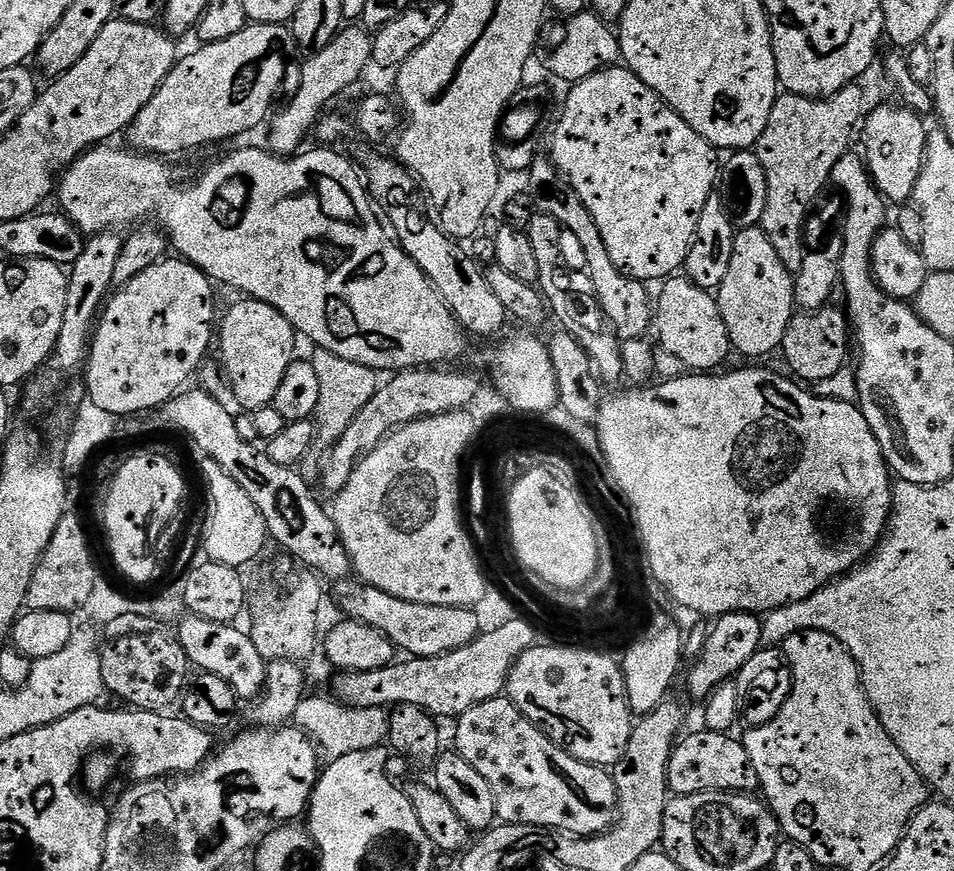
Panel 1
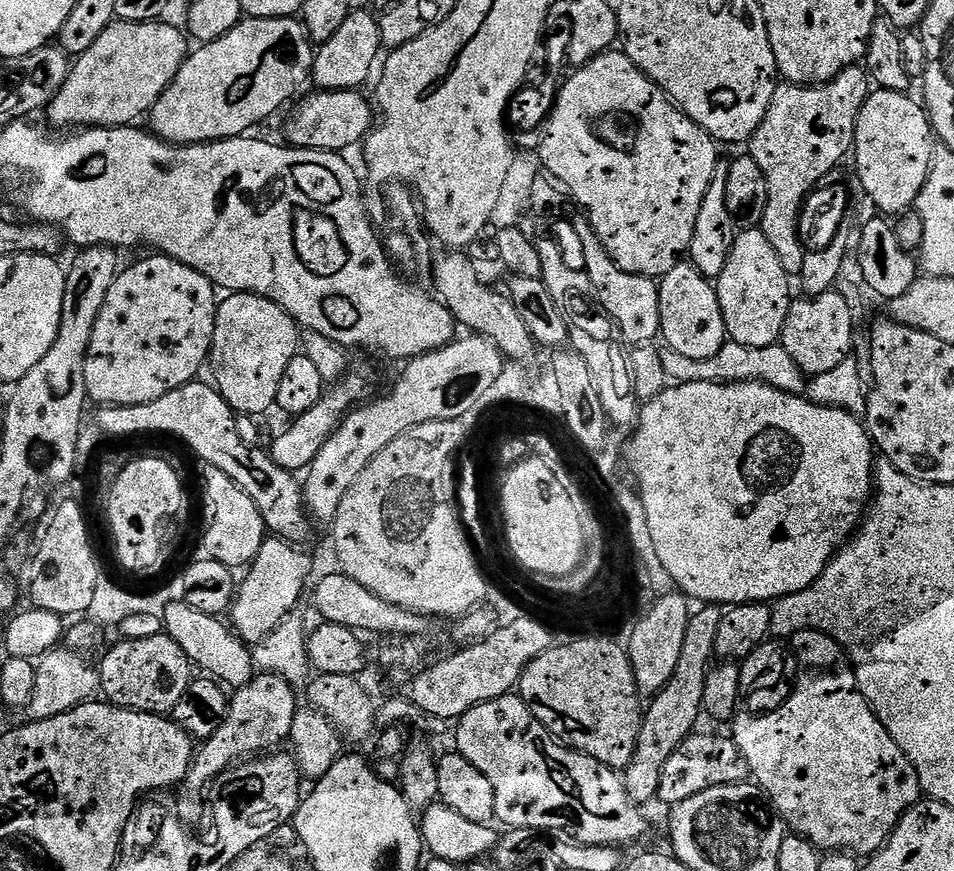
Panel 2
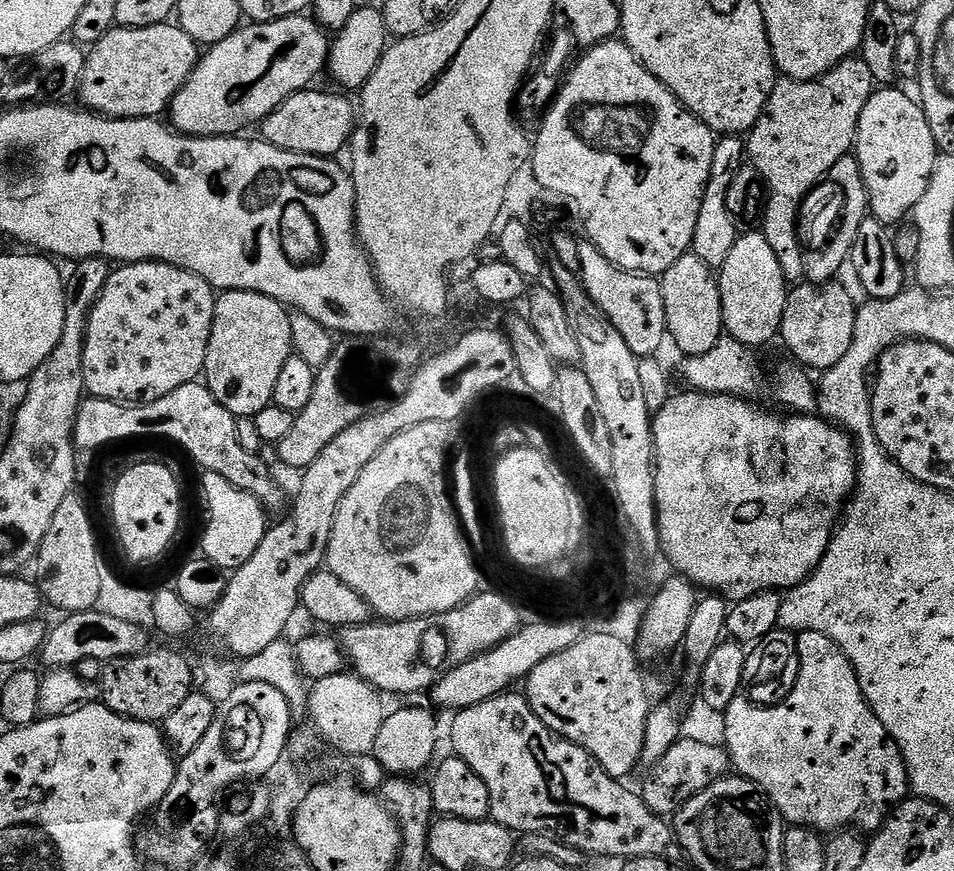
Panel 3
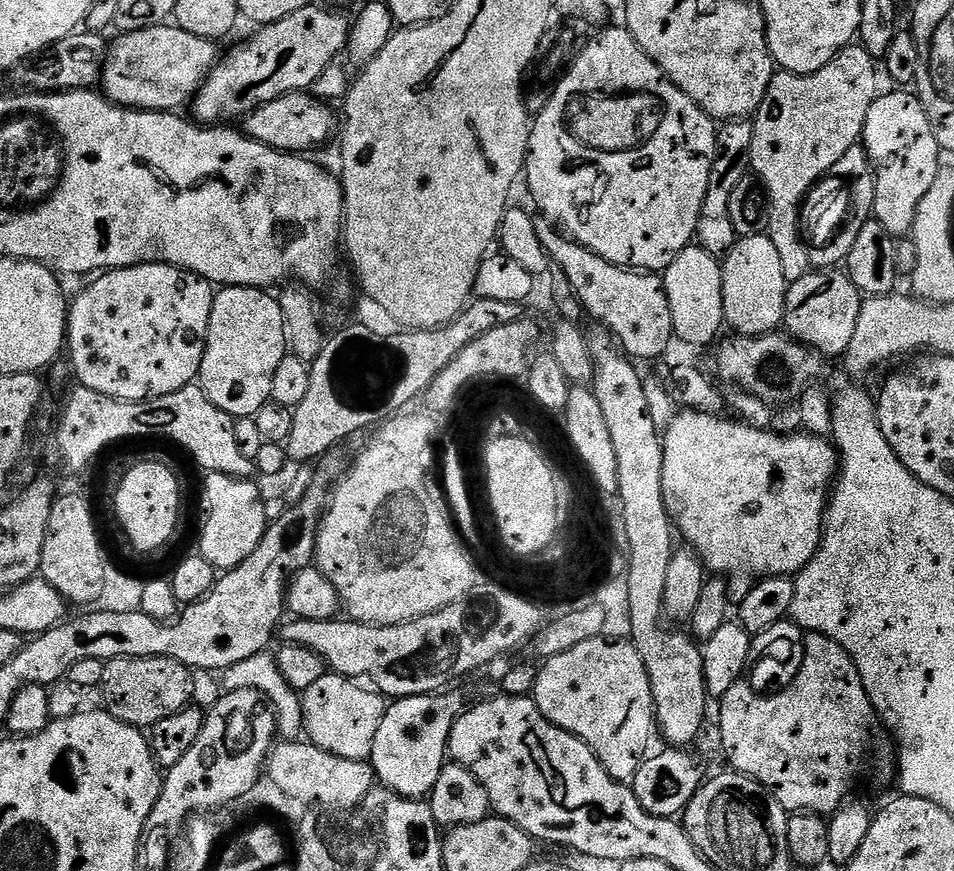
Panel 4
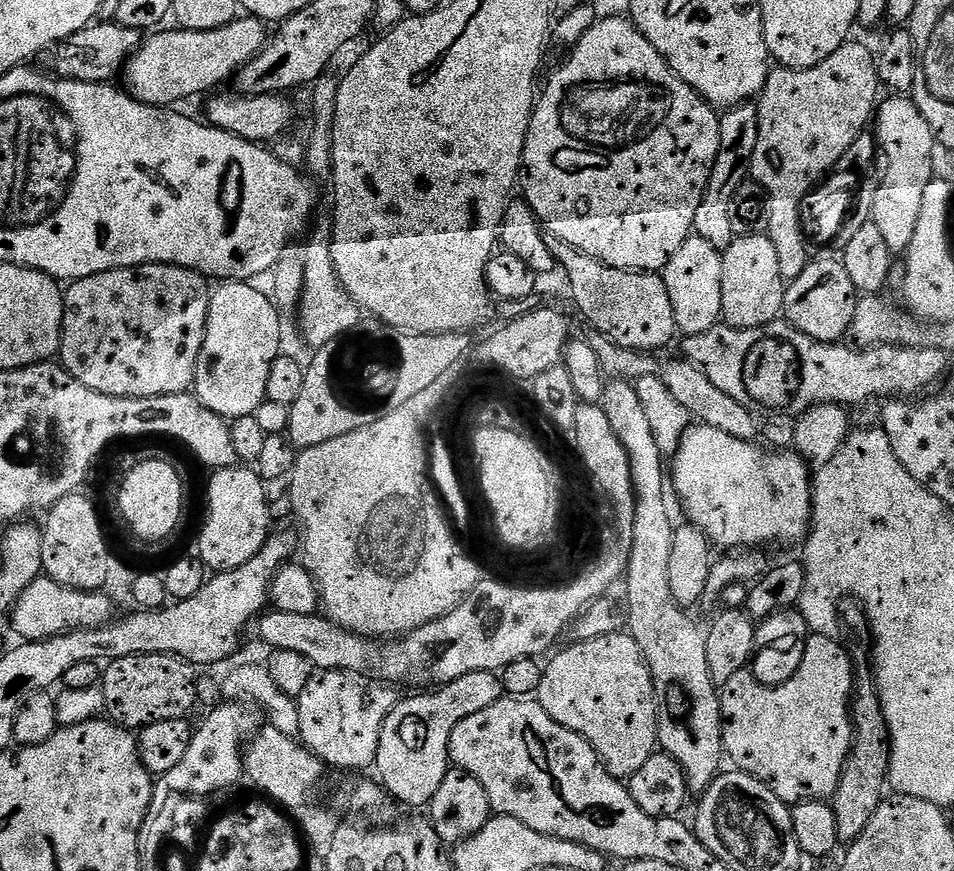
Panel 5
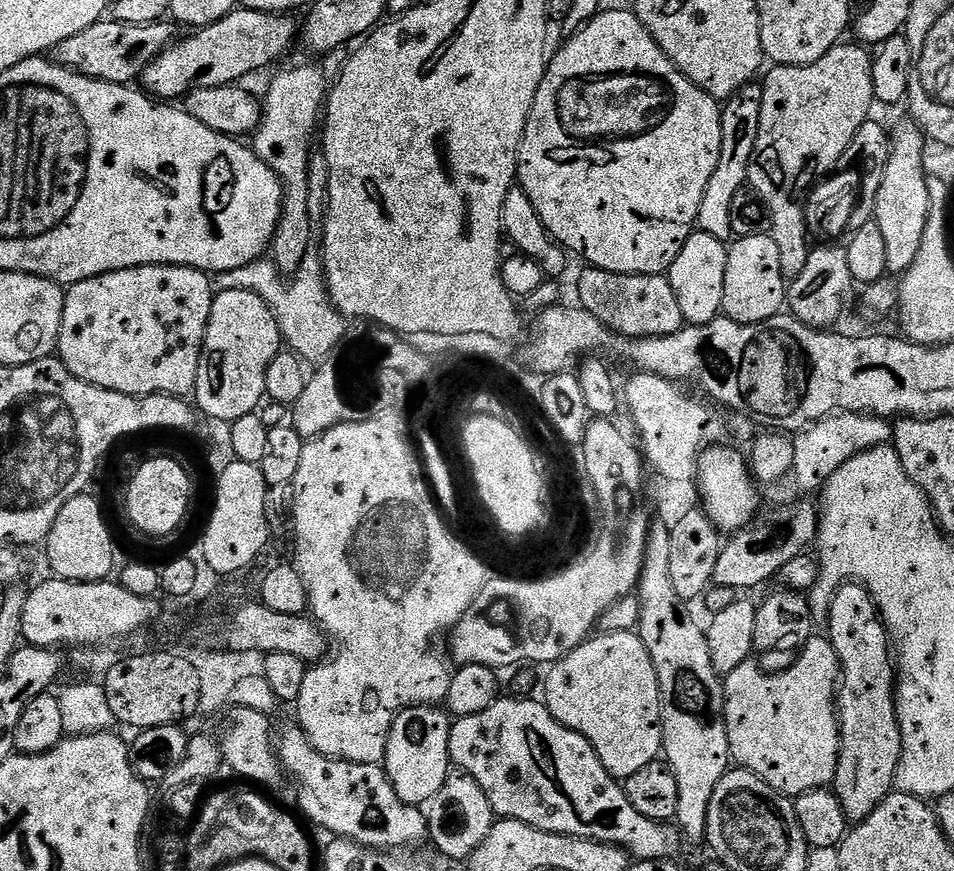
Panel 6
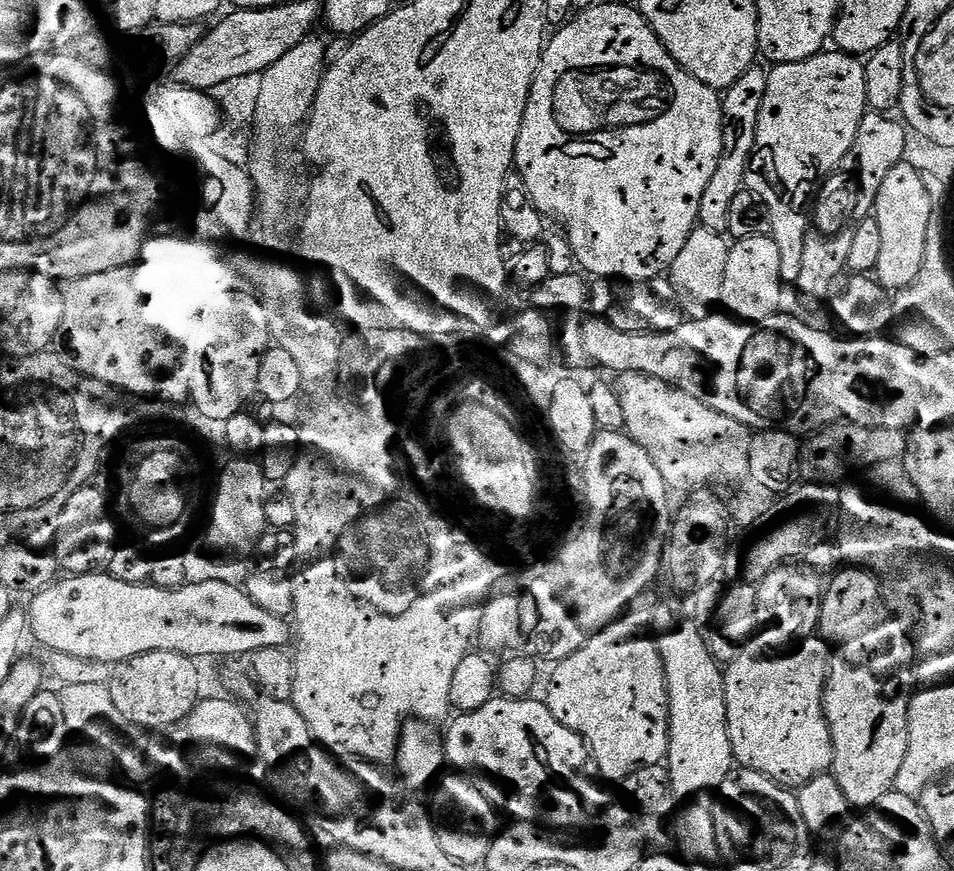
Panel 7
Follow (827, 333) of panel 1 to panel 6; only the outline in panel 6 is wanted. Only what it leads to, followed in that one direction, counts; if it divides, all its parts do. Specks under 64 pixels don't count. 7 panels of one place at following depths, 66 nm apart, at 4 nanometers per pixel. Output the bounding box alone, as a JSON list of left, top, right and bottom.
[786,244,856,330]

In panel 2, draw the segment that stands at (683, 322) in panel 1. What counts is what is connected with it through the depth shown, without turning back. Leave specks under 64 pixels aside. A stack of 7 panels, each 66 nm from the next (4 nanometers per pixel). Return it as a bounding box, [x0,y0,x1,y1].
[658,262,728,360]

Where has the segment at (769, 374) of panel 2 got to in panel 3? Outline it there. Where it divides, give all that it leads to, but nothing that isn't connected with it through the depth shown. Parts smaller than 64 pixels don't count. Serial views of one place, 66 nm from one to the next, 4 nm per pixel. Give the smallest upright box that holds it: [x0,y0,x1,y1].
[680,334,817,414]

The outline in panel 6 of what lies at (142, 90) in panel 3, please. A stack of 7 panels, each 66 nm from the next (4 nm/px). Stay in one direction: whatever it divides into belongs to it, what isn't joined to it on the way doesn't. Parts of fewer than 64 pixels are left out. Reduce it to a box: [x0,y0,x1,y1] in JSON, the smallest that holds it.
[142,7,298,102]

